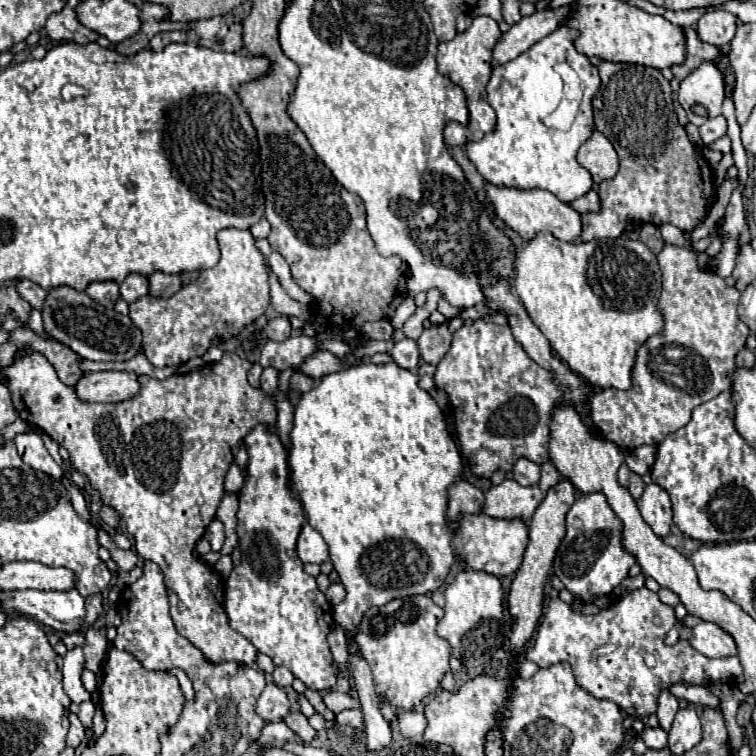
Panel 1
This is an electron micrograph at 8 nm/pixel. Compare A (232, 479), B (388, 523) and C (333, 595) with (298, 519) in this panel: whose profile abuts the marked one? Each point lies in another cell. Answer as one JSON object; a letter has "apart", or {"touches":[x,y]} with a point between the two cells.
{"A":{"touches":[241,485]},"B":{"touches":[291,488]},"C":{"touches":[327,599]}}

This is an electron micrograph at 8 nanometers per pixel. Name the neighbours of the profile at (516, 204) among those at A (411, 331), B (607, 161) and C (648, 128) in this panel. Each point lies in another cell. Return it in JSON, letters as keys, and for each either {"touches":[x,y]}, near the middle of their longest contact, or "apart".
{"A":"apart","B":"apart","C":{"touches":[581,227]}}

